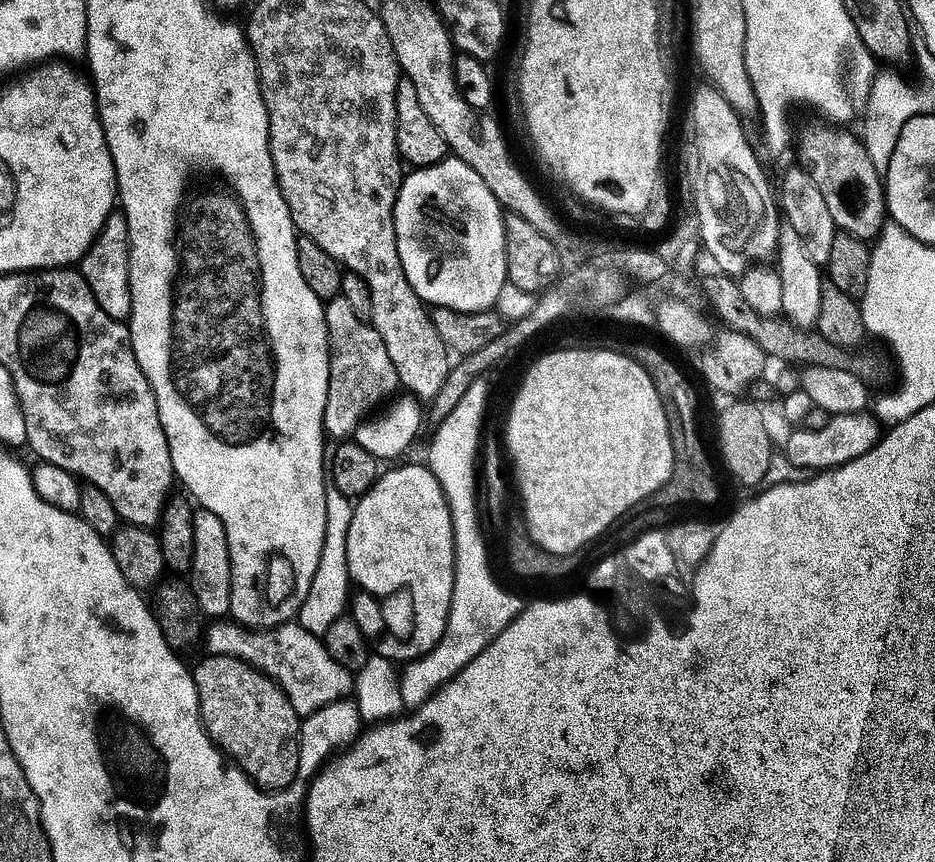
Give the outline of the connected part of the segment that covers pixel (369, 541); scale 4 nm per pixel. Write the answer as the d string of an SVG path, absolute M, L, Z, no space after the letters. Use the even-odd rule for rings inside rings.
M408 464L393 472L385 471L376 485L365 496L359 497L349 532L351 583L356 588L360 587L363 593L353 597L352 616L368 638L388 632L400 639L381 646L380 652L388 662L419 660L442 642L456 589L456 543L448 499L431 468L420 464Z

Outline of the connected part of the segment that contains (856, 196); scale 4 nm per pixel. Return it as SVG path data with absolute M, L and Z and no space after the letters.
M826 126L828 128L812 128L808 133L805 134L804 137L800 140L800 156L805 160L807 167L810 169L811 176L813 181L817 184L818 190L822 192L822 196L826 200L827 209L830 210L830 217L833 218L833 222L835 222L837 229L843 235L852 236L855 240L862 240L865 242L872 242L879 237L880 233L884 231L884 225L889 223L890 217L888 214L888 197L886 195L886 184L883 179L880 178L878 171L874 170L874 165L870 160L870 154L867 153L867 150L861 144L861 137L859 135L854 134L851 136L850 133L844 132L848 130L841 130L836 126Z

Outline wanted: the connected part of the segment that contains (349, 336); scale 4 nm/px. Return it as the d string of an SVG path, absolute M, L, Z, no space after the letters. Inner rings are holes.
M339 296L329 301L325 312L331 370L324 426L331 439L346 440L355 435L372 410L399 391L400 379L382 336L371 323L358 320L346 298Z

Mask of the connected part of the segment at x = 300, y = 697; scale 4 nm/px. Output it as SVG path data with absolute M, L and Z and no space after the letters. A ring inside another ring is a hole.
M218 620L204 634L209 655L234 657L244 664L254 662L254 668L273 681L287 695L301 718L311 718L321 708L341 703L355 693L355 675L336 662L324 646L323 639L304 629L298 622L280 624L273 629L254 631L232 620Z

